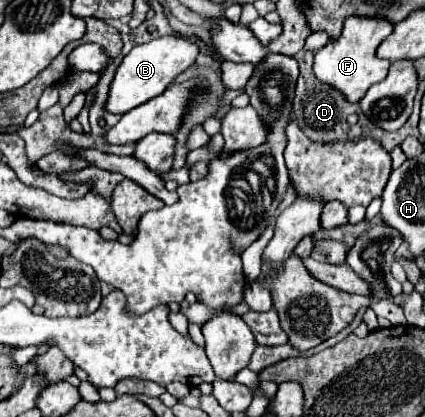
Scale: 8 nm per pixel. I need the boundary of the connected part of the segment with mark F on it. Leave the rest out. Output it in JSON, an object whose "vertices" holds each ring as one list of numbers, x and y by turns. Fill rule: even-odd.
{"vertices":[[347,17,343,31,337,39,329,41,325,47,321,47,315,55,313,71,315,75,339,91,351,101,357,103,363,99,367,89,387,77,391,61,375,57,375,51,379,43,393,31,393,23,387,23,385,19,371,19,371,17]]}

